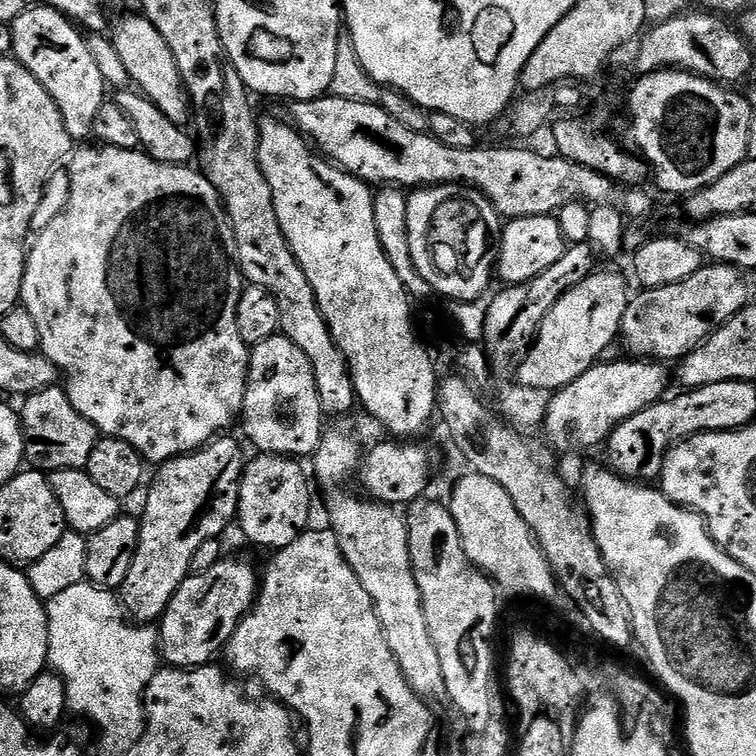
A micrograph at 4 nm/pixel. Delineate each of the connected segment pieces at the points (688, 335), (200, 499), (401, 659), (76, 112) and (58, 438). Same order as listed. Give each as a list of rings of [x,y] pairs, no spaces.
[[[709,263],[698,269],[690,278],[682,278],[682,282],[674,282],[674,286],[658,286],[646,288],[636,293],[629,299],[626,314],[622,318],[620,336],[622,344],[629,357],[643,358],[653,362],[679,362],[689,356],[701,342],[712,337],[717,330],[734,314],[738,314],[750,303],[748,297],[748,280],[743,271],[734,264]]]
[[[221,434],[205,444],[196,452],[188,452],[185,456],[176,456],[167,460],[155,469],[156,477],[147,485],[148,497],[144,500],[144,516],[139,517],[140,541],[134,554],[134,562],[130,562],[130,574],[126,574],[126,582],[118,590],[118,595],[126,609],[127,615],[140,624],[152,624],[161,619],[170,606],[170,598],[182,586],[182,582],[192,572],[194,553],[202,542],[220,540],[228,527],[233,527],[237,519],[240,483],[244,473],[246,455],[240,449],[238,441],[232,434]]]
[[[325,431],[320,449],[314,453],[314,480],[318,488],[320,483],[324,500],[328,503],[331,531],[335,532],[340,540],[340,549],[350,570],[358,574],[362,590],[370,594],[384,630],[384,637],[404,671],[408,685],[421,700],[431,702],[445,695],[442,662],[438,662],[434,638],[430,638],[430,626],[427,625],[422,594],[412,569],[408,521],[401,513],[400,516],[396,513],[399,511],[393,505],[382,504],[363,495],[355,496],[344,489],[348,479],[351,476],[353,479],[359,473],[361,459],[362,447],[360,448],[359,442],[350,433]]]
[[[28,8],[11,21],[12,52],[46,90],[58,106],[73,142],[84,142],[92,136],[94,114],[106,99],[106,85],[98,62],[94,62],[89,41],[80,37],[81,29],[55,8]]]
[[[60,386],[43,388],[23,397],[22,404],[24,409],[21,407],[18,415],[24,428],[25,461],[45,474],[71,468],[87,469],[98,433],[92,423],[74,410],[67,391]]]

